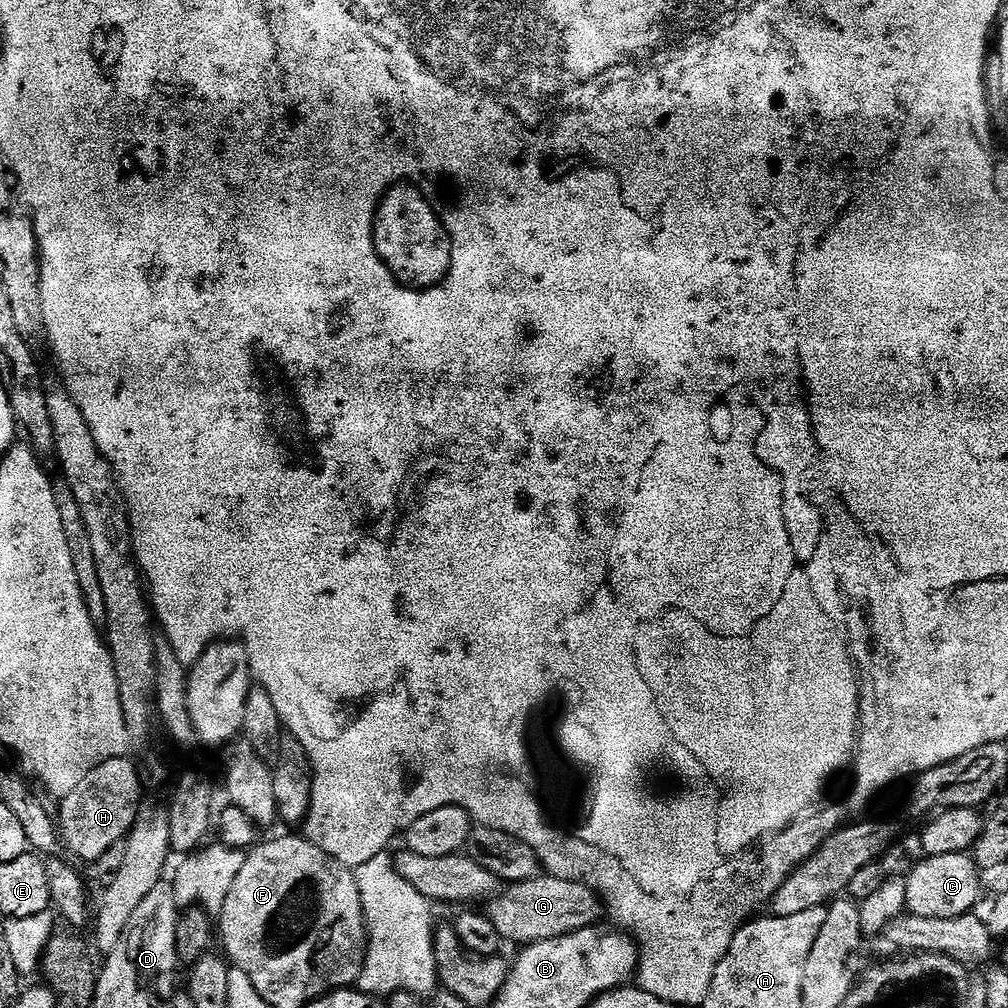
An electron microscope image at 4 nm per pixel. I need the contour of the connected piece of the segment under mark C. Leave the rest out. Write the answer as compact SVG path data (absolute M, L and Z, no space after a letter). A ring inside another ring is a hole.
M942 854L929 856L916 864L905 879L907 911L922 918L958 918L969 915L980 900L982 872L971 855Z

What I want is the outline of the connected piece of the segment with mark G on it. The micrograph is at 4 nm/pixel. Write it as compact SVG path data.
M547 874L534 880L523 880L521 884L509 883L487 901L486 908L487 918L494 922L494 930L498 930L501 941L513 940L519 946L562 938L583 928L591 928L600 914L602 916L602 900L594 890L585 884L563 881Z

